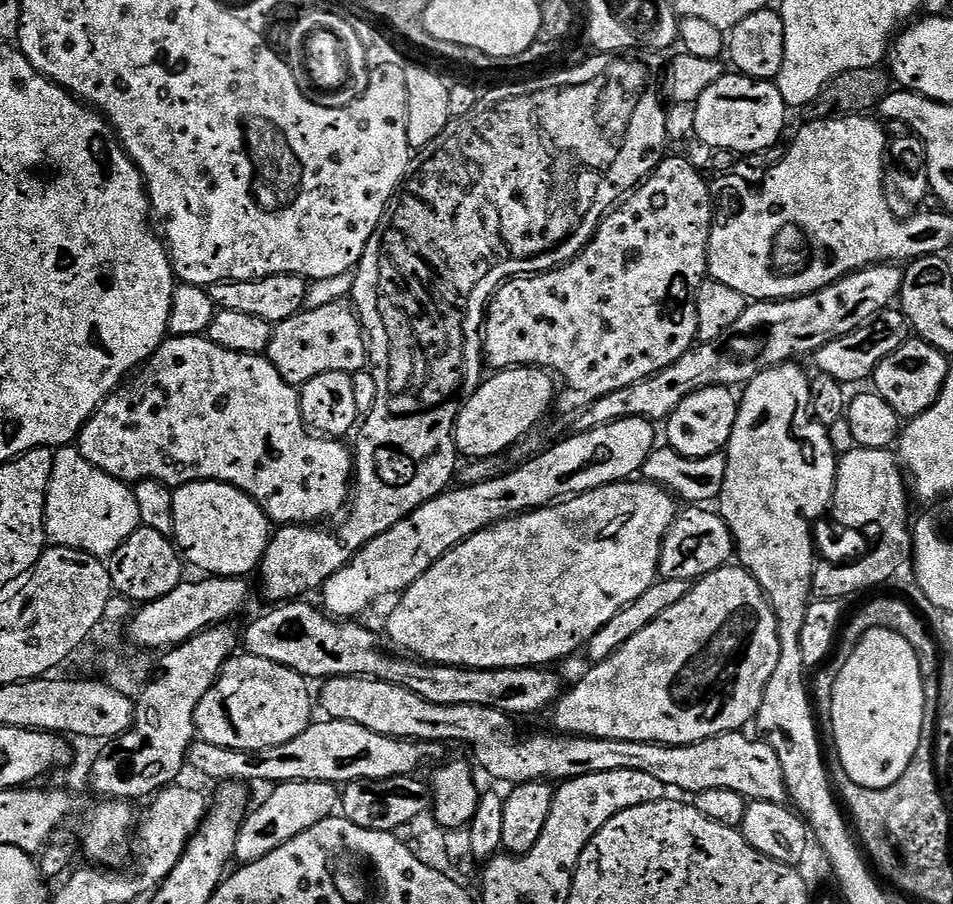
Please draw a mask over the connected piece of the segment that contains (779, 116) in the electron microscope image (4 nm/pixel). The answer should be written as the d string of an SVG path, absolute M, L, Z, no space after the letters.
M726 74L694 105L692 124L696 127L696 136L708 148L721 148L724 152L764 152L780 140L784 132L784 119L790 115L790 109L784 103L782 94L775 83L755 80L749 76Z

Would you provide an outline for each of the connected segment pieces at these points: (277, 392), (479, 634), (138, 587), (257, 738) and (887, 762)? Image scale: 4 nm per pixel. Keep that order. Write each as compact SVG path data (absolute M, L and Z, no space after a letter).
M207 335L172 336L165 339L160 349L129 379L120 385L116 391L110 393L102 401L96 413L84 424L84 429L78 437L80 453L98 470L110 474L114 478L125 482L139 480L159 480L168 488L175 490L182 484L192 484L196 480L217 480L223 484L233 484L254 501L257 506L268 515L269 521L276 526L289 524L303 524L316 526L321 522L328 522L331 516L339 517L345 511L350 500L350 489L354 484L354 456L340 438L329 438L326 435L313 434L305 424L300 409L300 394L295 384L287 384L278 374L278 370L268 360L267 355L251 356L234 350L226 350L214 342L210 342Z
M647 482L636 483L607 484L601 488L596 488L592 492L583 492L580 496L569 496L567 500L549 504L546 508L533 508L531 512L521 512L519 516L509 516L508 519L499 520L498 523L490 525L489 528L483 528L478 534L474 534L470 538L463 540L458 546L454 546L441 560L434 561L430 566L430 570L426 570L426 574L422 574L409 588L405 588L399 599L395 601L395 603L397 602L396 609L388 616L388 640L397 648L395 651L400 654L407 654L409 657L423 661L426 664L445 664L451 668L530 668L533 666L552 666L555 660L564 660L567 656L574 655L579 648L581 651L587 645L589 638L602 626L606 626L606 622L610 622L610 618L614 618L614 614L618 614L623 608L630 606L630 602L634 602L634 598L642 598L642 594L646 594L649 586L655 584L658 579L658 573L660 571L660 549L663 546L665 536L676 521L678 515L676 504L678 505L678 500L671 492L667 492L667 490L658 487L656 484L649 484Z
M143 526L137 528L134 534L130 534L130 538L122 542L122 546L118 546L107 565L113 589L129 602L147 602L170 594L182 583L183 576L180 575L185 568L175 543L157 530Z
M247 654L233 655L224 663L206 698L198 702L196 730L199 739L205 744L243 752L282 746L282 742L298 738L298 734L313 723L314 696L308 693L308 686L307 679L278 662Z
M875 628L865 634L858 642L857 649L850 658L846 658L846 666L835 673L831 681L833 686L833 730L842 766L846 766L846 774L854 783L863 788L882 790L894 786L914 758L924 726L924 683L918 658L914 654L914 646L902 638L902 634L894 634L894 630Z

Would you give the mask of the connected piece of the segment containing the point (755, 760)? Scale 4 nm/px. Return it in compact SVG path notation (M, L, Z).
M335 676L325 679L320 696L318 692L318 708L330 720L345 720L358 726L366 726L366 730L374 730L374 734L392 736L396 740L419 740L421 742L449 742L469 744L476 751L475 763L485 768L496 780L505 780L508 786L529 784L535 780L545 782L563 782L573 780L586 774L606 774L606 770L643 770L658 778L665 789L677 788L680 792L695 794L702 790L734 790L745 796L749 802L765 800L775 804L788 804L789 795L786 778L783 777L782 765L778 756L763 739L751 740L743 731L718 734L714 738L699 740L697 744L647 744L633 740L603 740L593 736L570 736L567 734L551 734L552 736L519 736L516 733L513 717L493 708L482 706L466 706L465 704L435 704L426 702L416 693L390 682L369 679L367 676Z

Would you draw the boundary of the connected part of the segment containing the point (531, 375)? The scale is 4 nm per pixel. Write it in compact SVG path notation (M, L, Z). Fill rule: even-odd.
M535 366L505 368L489 375L479 390L464 401L456 423L456 450L461 457L485 460L487 456L499 456L521 443L520 439L551 410L558 396L558 388L552 385L553 377L545 369Z

